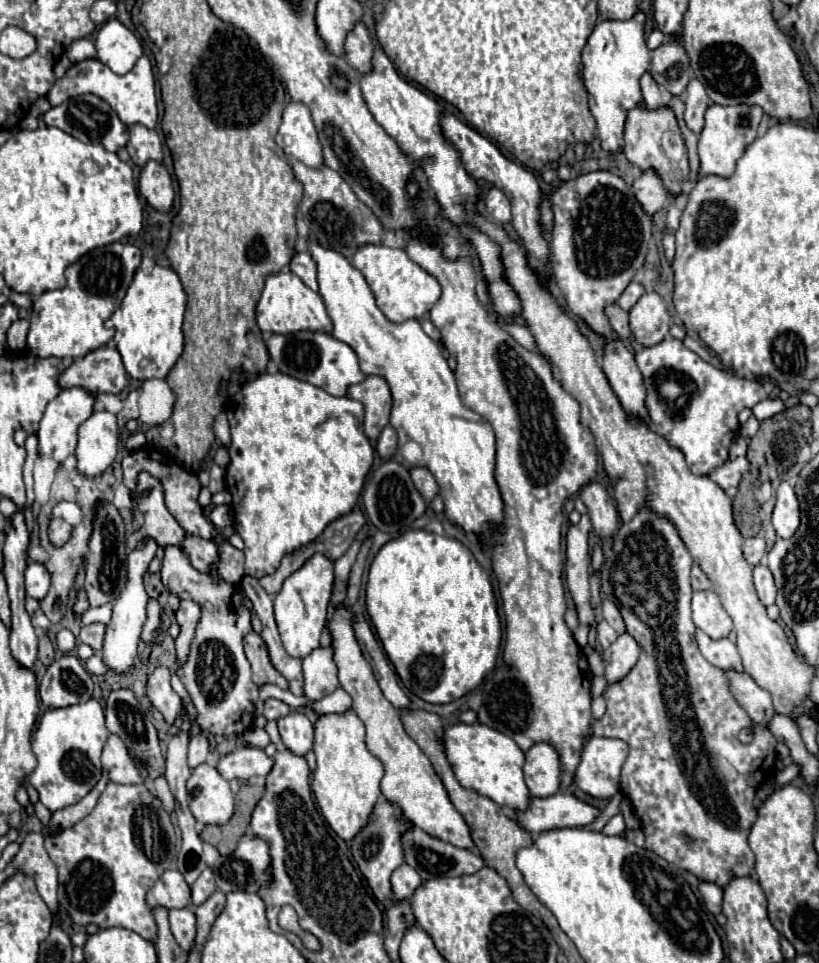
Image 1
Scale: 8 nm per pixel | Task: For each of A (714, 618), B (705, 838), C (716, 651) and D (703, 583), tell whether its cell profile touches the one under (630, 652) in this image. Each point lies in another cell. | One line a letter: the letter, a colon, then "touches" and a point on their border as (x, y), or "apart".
A: apart
B: touches (637, 659)
C: apart
D: apart

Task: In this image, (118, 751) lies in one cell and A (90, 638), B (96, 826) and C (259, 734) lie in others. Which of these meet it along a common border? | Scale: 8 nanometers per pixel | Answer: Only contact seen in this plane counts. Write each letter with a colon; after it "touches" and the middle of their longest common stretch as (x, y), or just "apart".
A: apart
B: touches (126, 783)
C: apart

